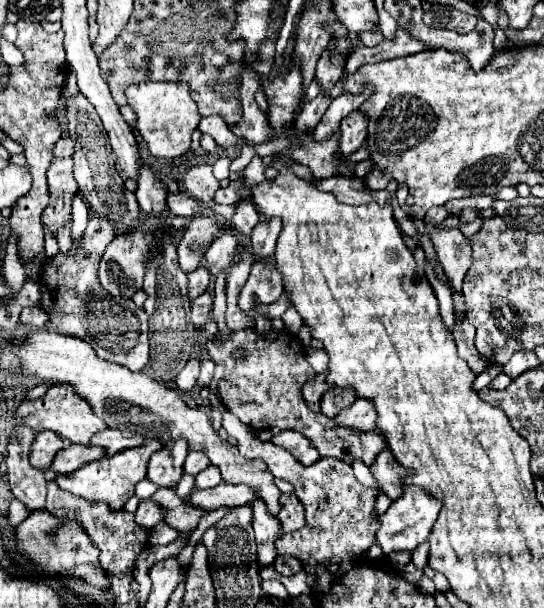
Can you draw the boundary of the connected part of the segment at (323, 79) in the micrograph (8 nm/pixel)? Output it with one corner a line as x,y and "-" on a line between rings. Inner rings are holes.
330,42
326,46
326,50
322,52
320,60
318,60
318,68
316,68
316,80
320,82
320,92
330,92
332,86
336,86
336,80
342,78
342,68
334,66
330,62
330,52
334,50
334,42

